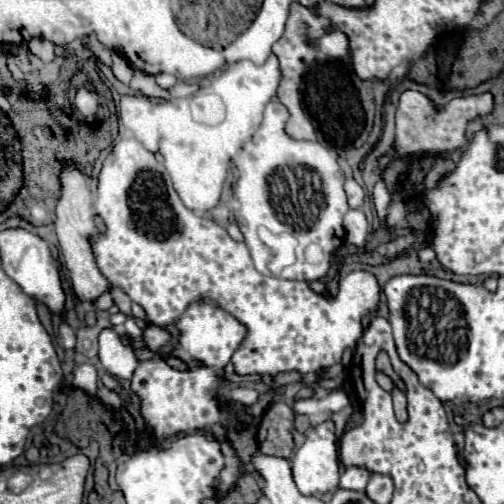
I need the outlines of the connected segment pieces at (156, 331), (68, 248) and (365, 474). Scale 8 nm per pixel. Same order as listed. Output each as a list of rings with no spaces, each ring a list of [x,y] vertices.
[[[153,324],[143,330],[143,336],[145,336],[145,342],[147,342],[147,346],[149,346],[151,350],[157,350],[157,348],[161,348],[167,340],[171,340],[169,332],[165,332],[163,328],[157,328],[157,326],[153,326]]]
[[[65,164],[65,170],[61,172],[61,182],[63,182],[63,192],[61,200],[57,202],[57,218],[55,218],[55,232],[57,240],[65,258],[65,264],[71,274],[73,282],[73,292],[81,302],[95,304],[95,300],[109,290],[107,278],[99,272],[95,254],[91,250],[91,240],[97,236],[95,230],[95,210],[93,210],[93,194],[87,186],[87,178],[77,170],[75,164]]]
[[[351,466],[343,472],[339,486],[341,488],[349,488],[349,490],[365,490],[367,482],[371,478],[371,472],[367,468],[361,466]]]

